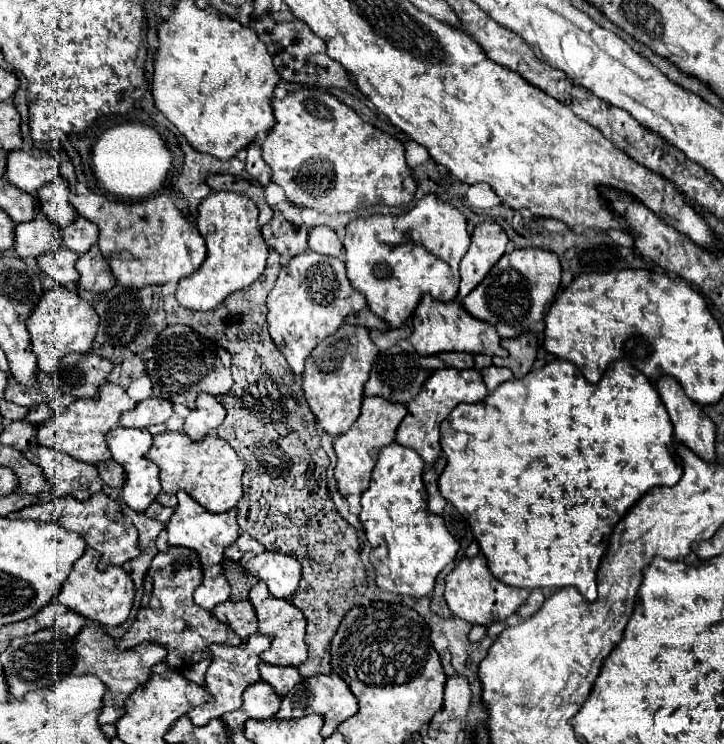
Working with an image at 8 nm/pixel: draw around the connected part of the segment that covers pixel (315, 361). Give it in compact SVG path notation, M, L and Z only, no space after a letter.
M343 323L331 337L321 341L313 349L311 357L307 357L303 371L305 399L311 411L315 413L319 425L327 433L337 437L345 433L359 417L361 401L363 401L363 385L367 383L377 353L379 349L371 341L367 327Z

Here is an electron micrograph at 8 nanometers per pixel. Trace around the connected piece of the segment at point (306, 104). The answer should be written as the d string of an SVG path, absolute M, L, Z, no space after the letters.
M305 87L287 93L283 99L273 99L271 105L275 125L265 135L265 141L261 145L263 161L271 167L271 181L285 191L287 201L291 201L293 205L311 207L327 215L337 215L371 205L399 207L413 199L417 183L405 163L403 143L365 123L351 107L341 103L329 91L319 87Z

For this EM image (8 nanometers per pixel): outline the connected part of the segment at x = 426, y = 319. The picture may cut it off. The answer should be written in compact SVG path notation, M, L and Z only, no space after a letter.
M423 295L415 313L413 313L413 333L409 337L409 343L415 347L419 355L435 355L443 351L465 351L471 355L485 353L489 357L501 355L503 347L499 343L499 335L495 333L493 325L487 325L487 321L479 321L477 317L471 317L459 299L453 301L437 301L429 295Z

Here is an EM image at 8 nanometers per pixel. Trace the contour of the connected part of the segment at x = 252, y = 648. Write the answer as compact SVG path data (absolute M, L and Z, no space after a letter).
M253 635L249 637L249 641L237 645L237 647L229 647L229 645L219 645L219 657L213 657L211 665L209 665L209 671L207 671L207 677L205 677L205 691L213 697L211 703L203 703L195 709L189 711L189 719L195 723L195 725L207 725L211 719L217 719L221 717L223 713L229 713L229 711L235 711L241 707L241 695L243 691L251 685L251 683L257 683L259 681L259 655L269 649L271 645L271 637L265 637L265 635Z

